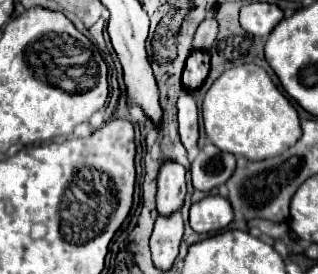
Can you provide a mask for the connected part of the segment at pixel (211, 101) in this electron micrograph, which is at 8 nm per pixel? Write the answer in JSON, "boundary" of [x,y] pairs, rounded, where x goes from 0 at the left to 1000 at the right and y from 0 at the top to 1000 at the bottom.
{"boundary":[[[811,237],[730,245],[723,259],[704,259],[642,354],[635,427],[654,507],[692,551],[774,573],[786,588],[868,573],[943,507],[943,434],[925,383]]]}

